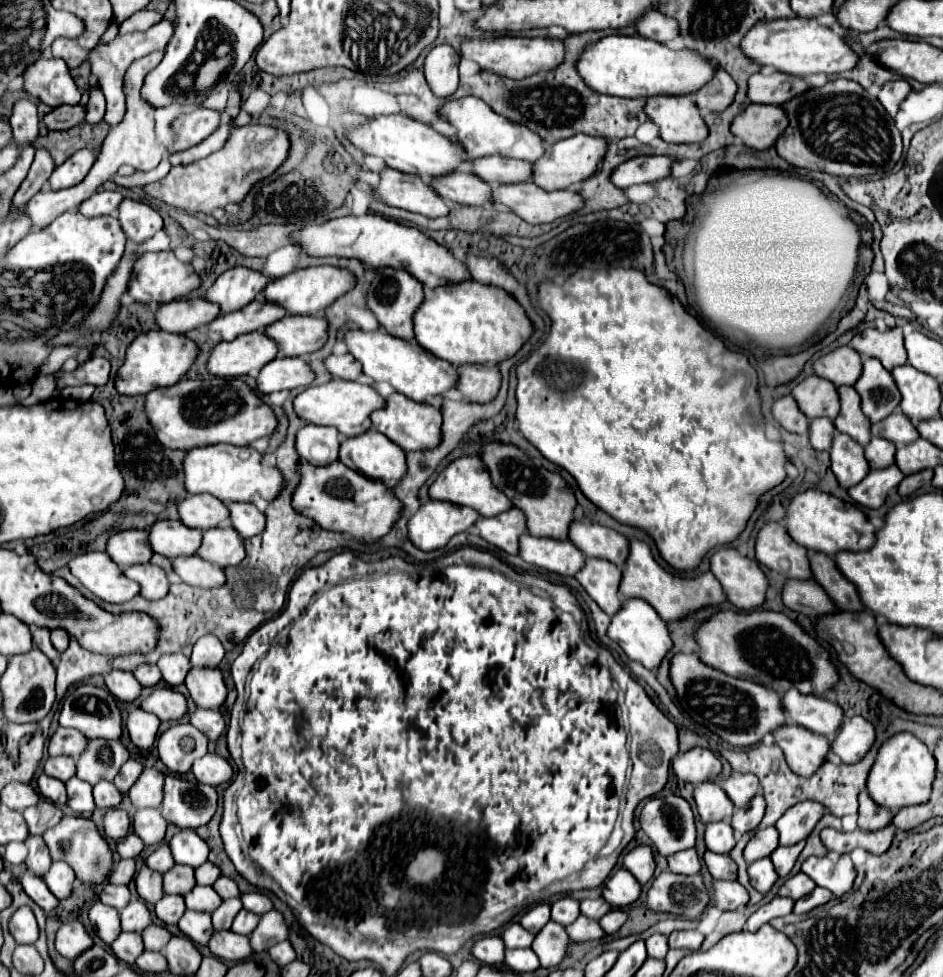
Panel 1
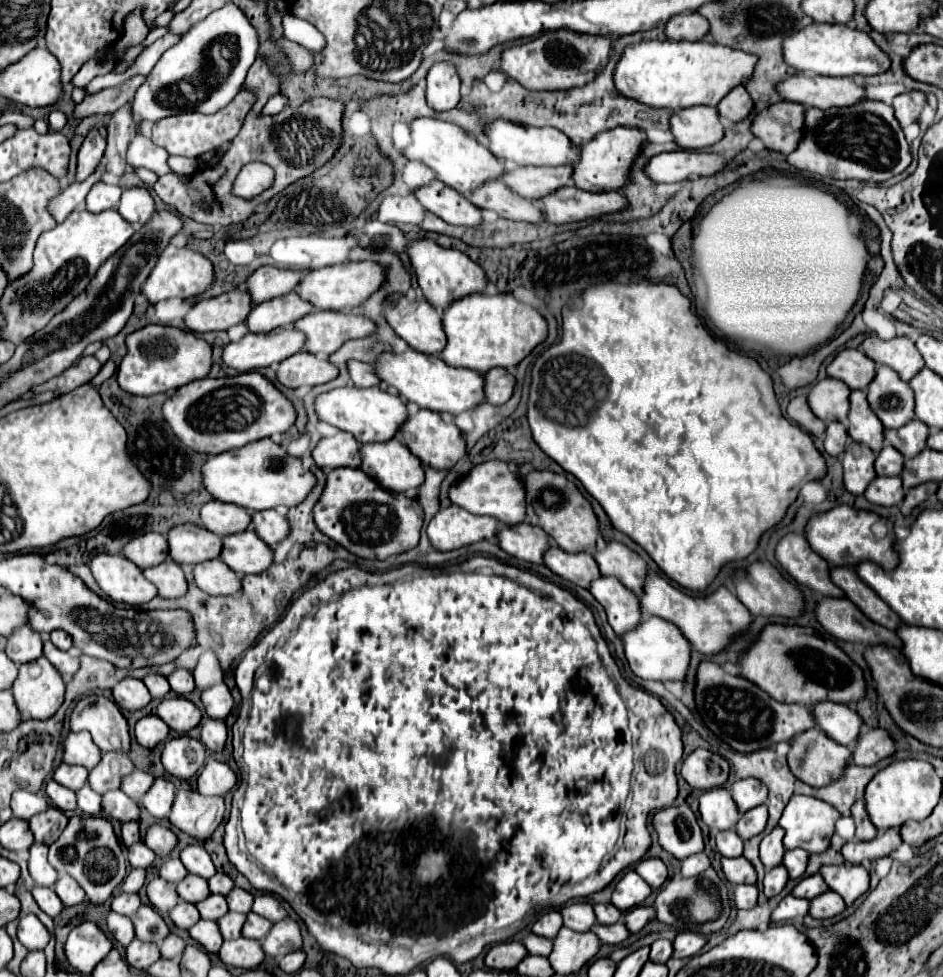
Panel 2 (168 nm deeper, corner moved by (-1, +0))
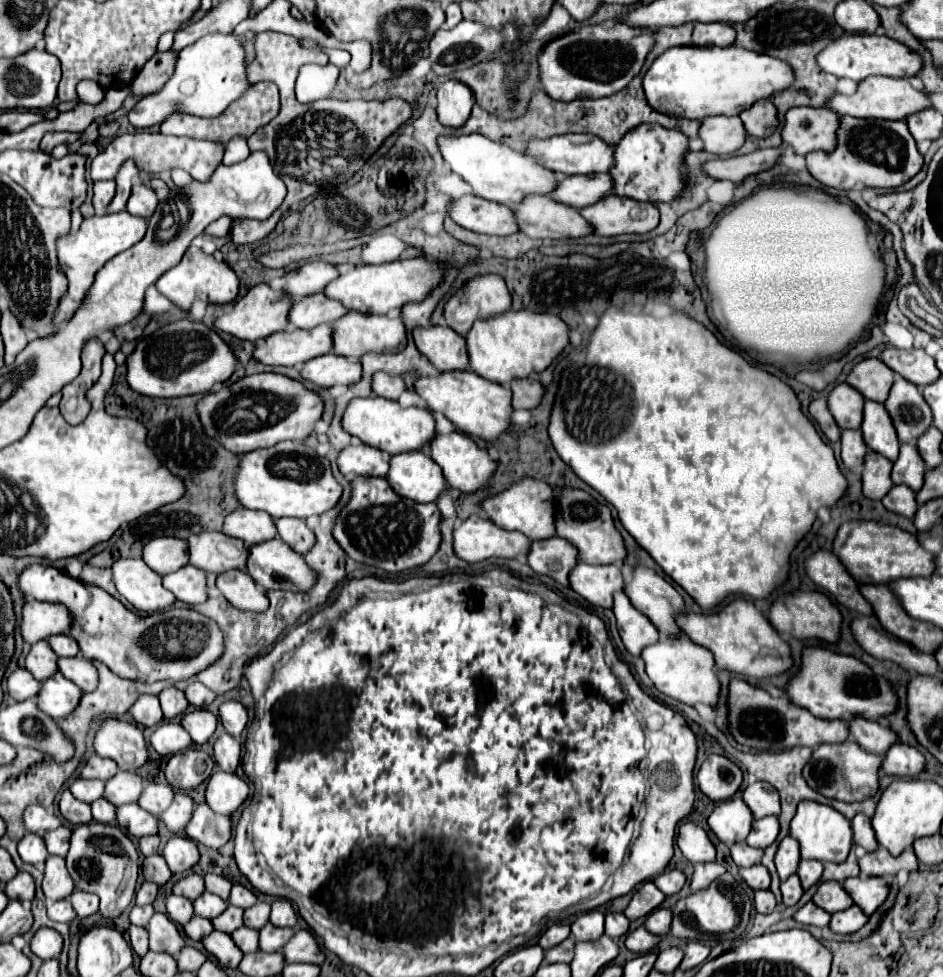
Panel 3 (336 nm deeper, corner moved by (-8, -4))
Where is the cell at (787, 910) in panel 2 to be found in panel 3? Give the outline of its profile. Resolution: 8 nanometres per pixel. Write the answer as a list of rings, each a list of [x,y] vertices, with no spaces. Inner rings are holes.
[[[812,901],[806,903],[806,905],[794,915],[794,919],[796,919],[798,923],[802,923],[802,925],[816,925],[816,927],[828,927],[830,917],[832,917],[832,915],[830,915],[828,911],[816,907]]]

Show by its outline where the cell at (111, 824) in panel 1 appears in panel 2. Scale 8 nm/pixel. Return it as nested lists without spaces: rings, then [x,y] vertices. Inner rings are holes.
[[[129,821],[129,823],[123,823],[123,825],[121,825],[121,839],[123,839],[123,843],[125,843],[127,847],[133,845],[133,843],[137,843],[137,841],[141,839],[137,821]]]

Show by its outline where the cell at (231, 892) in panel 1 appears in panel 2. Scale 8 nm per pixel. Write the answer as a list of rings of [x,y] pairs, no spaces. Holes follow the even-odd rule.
[[[233,887],[233,891],[229,891],[229,895],[227,895],[227,903],[229,903],[229,909],[233,909],[233,911],[249,913],[251,903],[253,903],[253,895],[239,889],[239,887]]]

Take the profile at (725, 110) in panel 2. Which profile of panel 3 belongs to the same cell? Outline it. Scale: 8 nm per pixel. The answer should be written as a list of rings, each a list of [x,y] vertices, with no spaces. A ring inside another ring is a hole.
[[[770,99],[754,103],[750,109],[742,111],[740,119],[746,125],[746,131],[754,137],[768,137],[780,125],[778,111]]]

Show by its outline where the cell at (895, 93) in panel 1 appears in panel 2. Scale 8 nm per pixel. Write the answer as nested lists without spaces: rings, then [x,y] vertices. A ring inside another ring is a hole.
[[[909,91],[909,93],[901,93],[893,97],[895,117],[901,123],[901,127],[917,121],[923,105],[925,105],[925,93],[921,91]]]

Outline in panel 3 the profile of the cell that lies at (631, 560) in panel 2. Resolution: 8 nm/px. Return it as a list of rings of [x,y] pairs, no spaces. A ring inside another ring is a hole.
[[[636,567],[632,581],[624,587],[624,593],[628,595],[630,603],[656,625],[660,635],[682,635],[680,627],[676,625],[676,615],[686,613],[684,601],[680,593],[656,571]]]

